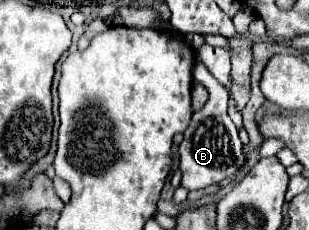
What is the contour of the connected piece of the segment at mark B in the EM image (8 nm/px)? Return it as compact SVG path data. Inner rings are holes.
M195 59L193 77L195 77L195 81L205 85L205 89L209 91L209 101L205 103L203 109L193 113L193 119L191 119L187 131L183 133L185 139L179 145L179 169L183 173L181 185L189 191L221 183L223 179L233 177L245 163L239 131L227 115L227 99L229 99L227 89L205 69L205 65L199 59Z

